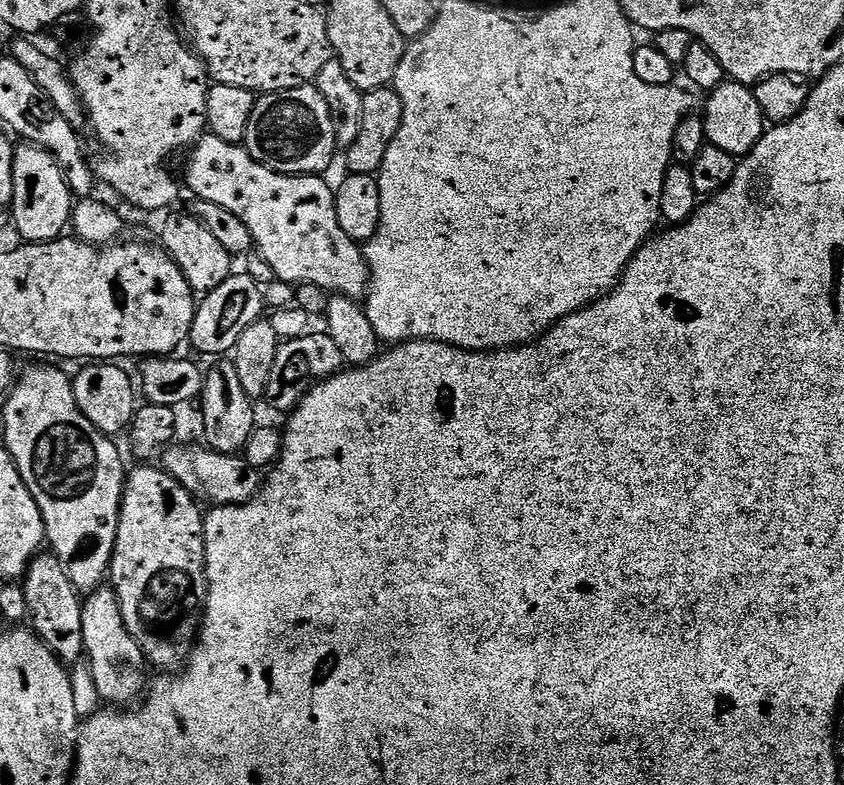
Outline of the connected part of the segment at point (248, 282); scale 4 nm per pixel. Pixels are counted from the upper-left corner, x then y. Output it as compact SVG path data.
M230 275L226 278L226 282L222 282L222 286L203 293L202 299L196 305L188 340L204 356L223 357L220 355L223 352L231 353L236 347L238 338L242 338L242 334L246 334L248 327L261 319L260 307L263 309L265 304L265 289L256 285L254 277Z

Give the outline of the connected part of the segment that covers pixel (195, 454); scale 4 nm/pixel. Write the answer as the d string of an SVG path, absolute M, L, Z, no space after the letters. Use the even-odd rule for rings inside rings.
M172 446L163 453L162 467L177 482L192 493L197 501L209 500L209 505L223 506L226 504L246 504L260 493L262 472L252 468L236 454L214 452L207 446L201 448L176 448Z

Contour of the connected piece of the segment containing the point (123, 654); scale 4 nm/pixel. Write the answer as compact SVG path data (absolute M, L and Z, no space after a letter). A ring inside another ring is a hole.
M111 586L97 587L83 597L82 605L82 638L86 663L92 672L101 701L108 706L135 705L145 695L150 680L149 669L138 642L134 642L130 630L126 630L116 591Z

